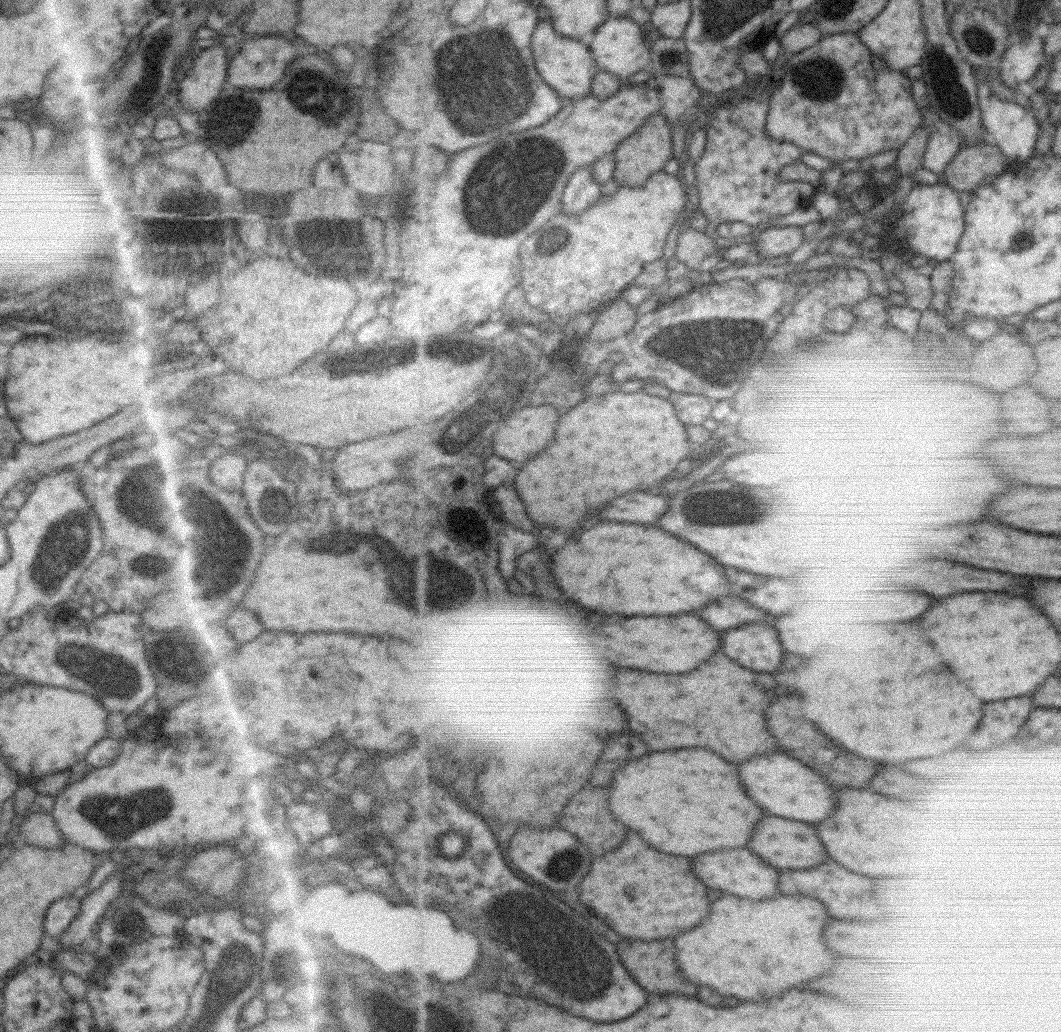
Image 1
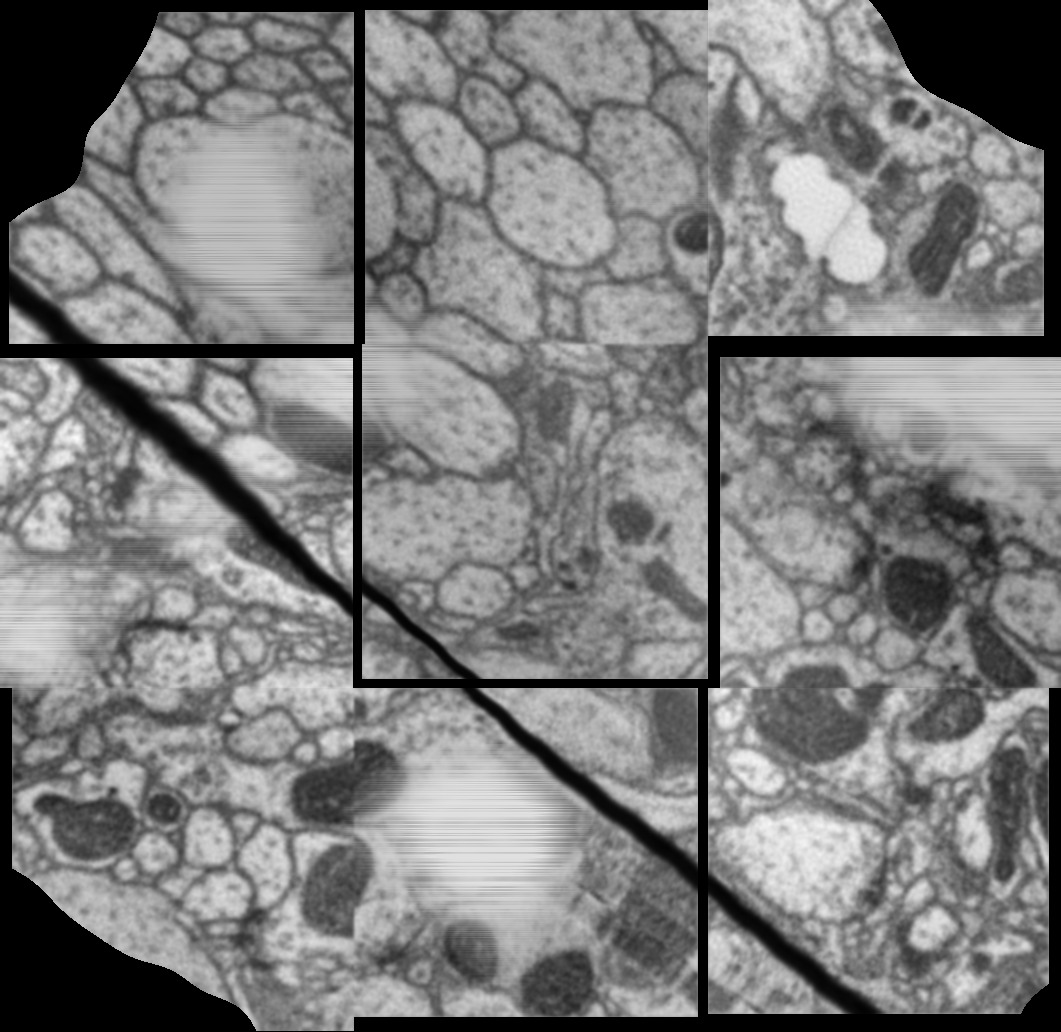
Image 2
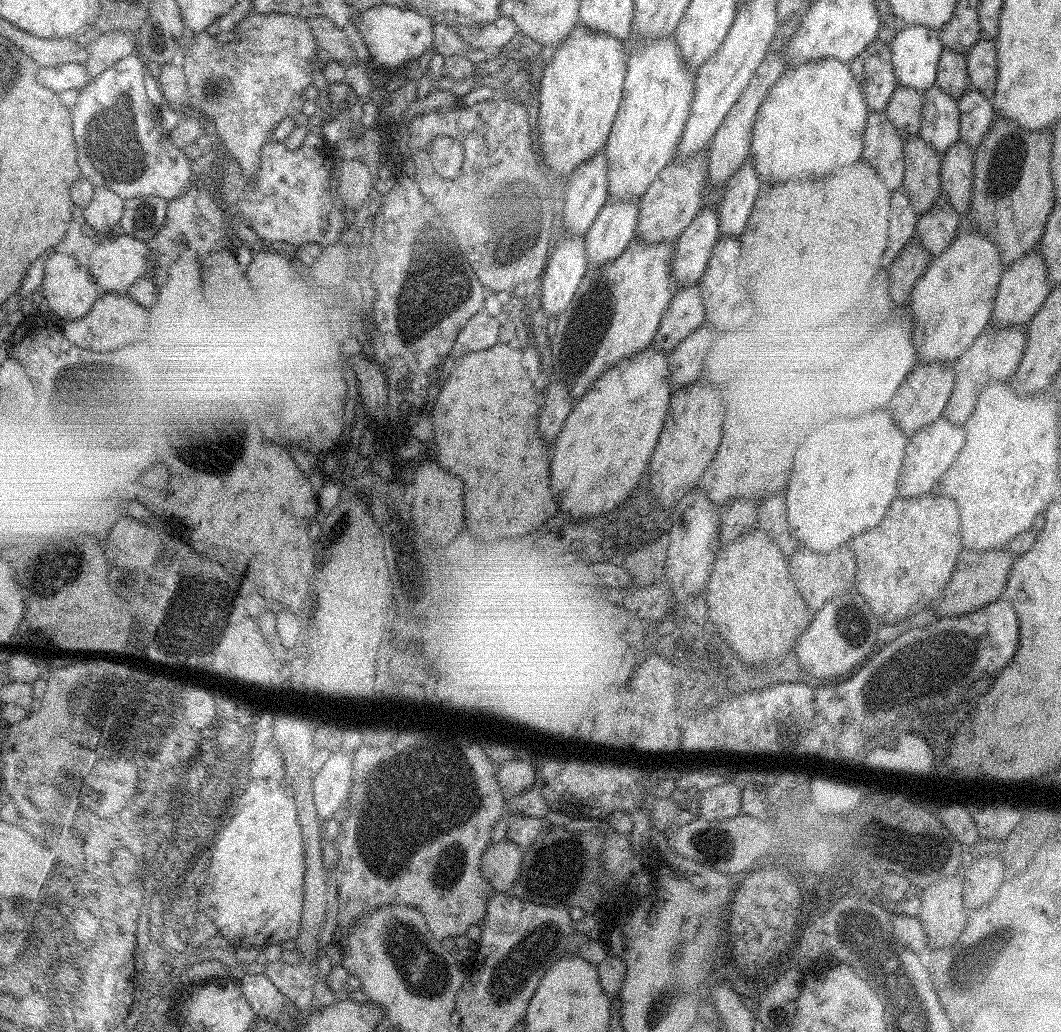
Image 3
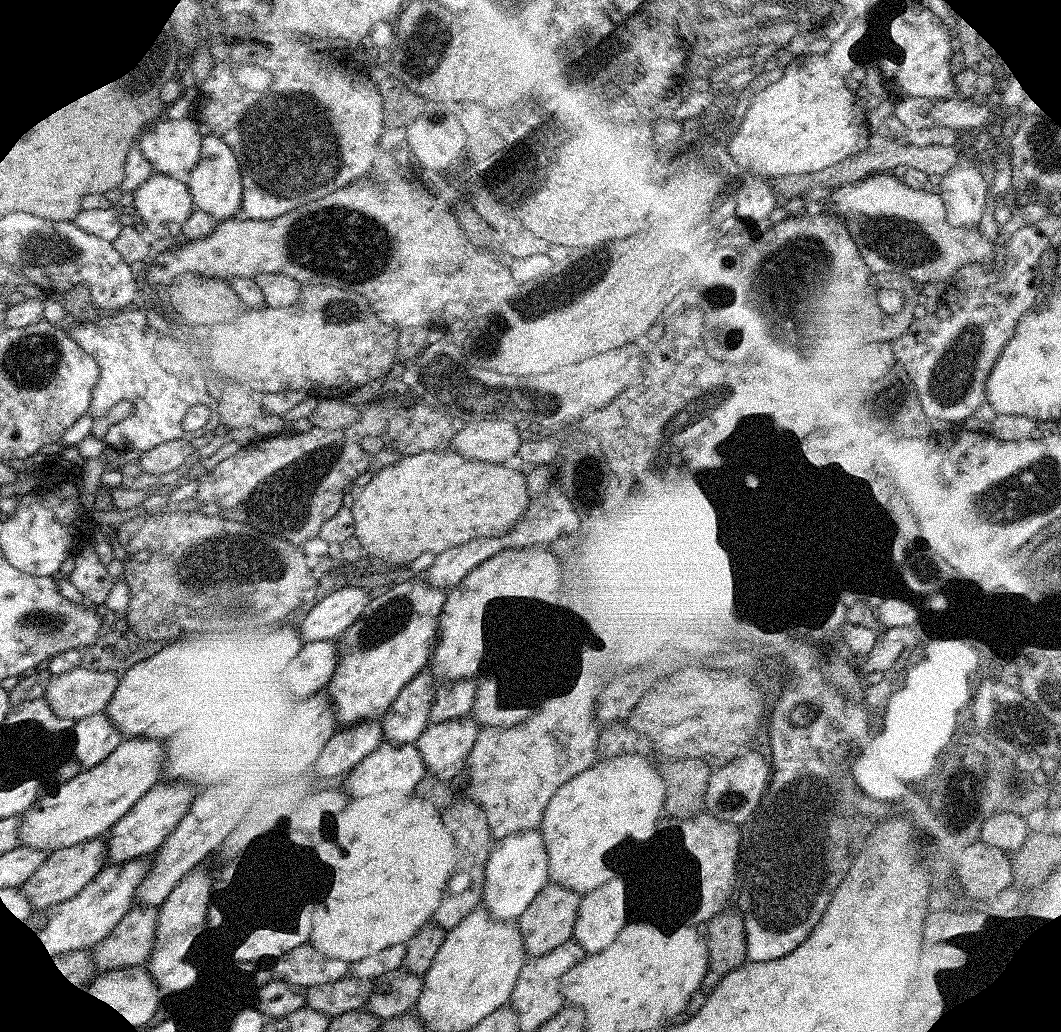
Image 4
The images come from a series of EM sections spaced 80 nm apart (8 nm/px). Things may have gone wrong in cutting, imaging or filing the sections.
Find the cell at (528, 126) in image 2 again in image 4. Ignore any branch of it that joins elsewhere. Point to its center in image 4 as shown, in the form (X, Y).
(601, 914)

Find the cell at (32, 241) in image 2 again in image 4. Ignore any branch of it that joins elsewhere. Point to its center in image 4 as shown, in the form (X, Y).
(141, 831)

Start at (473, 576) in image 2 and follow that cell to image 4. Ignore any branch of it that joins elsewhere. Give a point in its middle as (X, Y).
(488, 441)

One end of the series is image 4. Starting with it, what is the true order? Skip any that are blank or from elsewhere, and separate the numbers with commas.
4, 1, 3, 2

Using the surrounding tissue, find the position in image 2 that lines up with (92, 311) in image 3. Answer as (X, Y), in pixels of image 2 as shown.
(249, 881)

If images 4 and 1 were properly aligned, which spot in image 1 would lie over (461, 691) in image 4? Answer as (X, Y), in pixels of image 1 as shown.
(698, 609)

